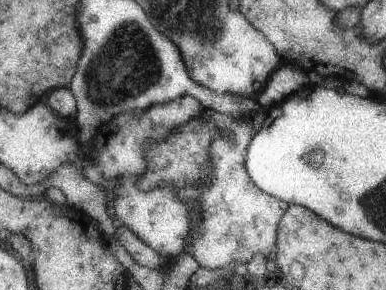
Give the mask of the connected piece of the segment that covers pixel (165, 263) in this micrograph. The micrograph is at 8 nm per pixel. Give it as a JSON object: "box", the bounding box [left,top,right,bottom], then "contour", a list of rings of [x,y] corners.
{"box":[116,225,177,274],"contour":[[[124,225],[116,229],[117,239],[126,247],[126,250],[136,259],[136,262],[142,266],[147,266],[154,270],[160,270],[162,274],[168,274],[168,270],[174,266],[177,257],[165,256],[152,246],[148,246],[138,234]]]}

